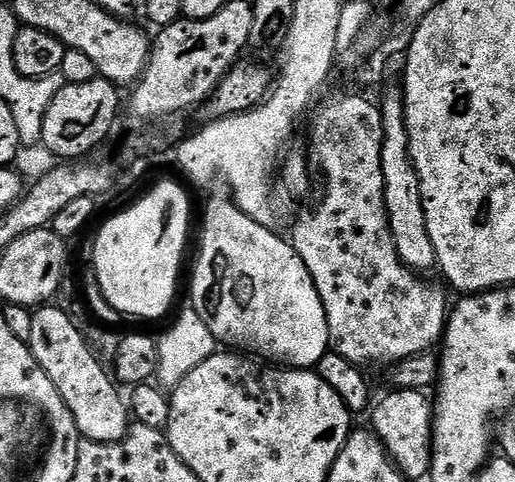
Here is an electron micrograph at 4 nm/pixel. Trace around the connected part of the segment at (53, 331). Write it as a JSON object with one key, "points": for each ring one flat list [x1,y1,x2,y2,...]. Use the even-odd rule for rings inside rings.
{"points":[[42,305,33,312,29,349,36,357,40,369,44,369,44,373,48,373,48,381,52,381,52,385,56,385,60,397,64,397,64,405,68,405,68,409,76,421,79,436,92,443,118,443,132,426,127,400,118,392,119,384,112,378,111,372,107,368,107,372,102,368,101,361,94,356,93,349,86,344,81,329,70,320,69,313,54,306]]}

